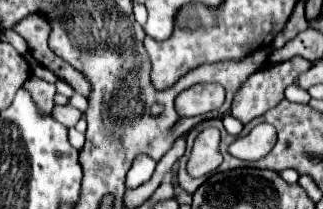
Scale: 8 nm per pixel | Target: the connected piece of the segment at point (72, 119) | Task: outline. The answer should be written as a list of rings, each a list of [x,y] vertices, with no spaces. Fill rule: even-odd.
[[[57,105],[57,107],[53,109],[53,117],[55,117],[61,125],[65,125],[67,129],[69,129],[69,127],[75,127],[75,123],[79,121],[81,115],[83,115],[83,113],[81,113],[79,109],[75,109],[73,105],[65,105],[65,107],[59,107],[59,105]]]

